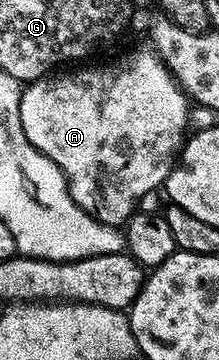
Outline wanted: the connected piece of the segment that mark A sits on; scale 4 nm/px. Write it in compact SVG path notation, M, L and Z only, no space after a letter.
M151 49L132 51L125 59L120 59L117 63L110 64L109 67L84 67L81 71L68 71L65 75L60 74L49 74L47 77L38 79L35 83L29 83L23 88L22 101L20 102L22 129L26 129L26 137L30 141L30 145L34 145L43 155L50 157L50 161L54 161L54 165L58 165L58 169L68 181L68 196L85 213L97 219L99 223L104 223L107 227L123 228L137 210L143 194L156 191L172 171L172 165L182 146L182 140L189 130L190 100L185 95L184 90L177 85L176 78L166 69L164 62Z

